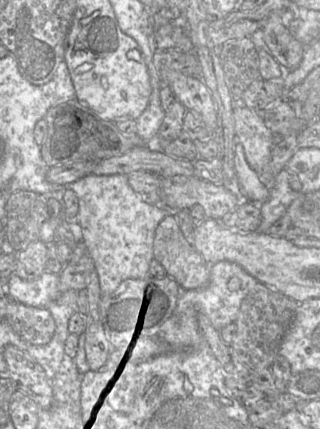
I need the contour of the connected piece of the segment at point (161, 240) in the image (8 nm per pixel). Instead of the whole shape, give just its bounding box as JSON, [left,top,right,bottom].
[153,215,210,290]

